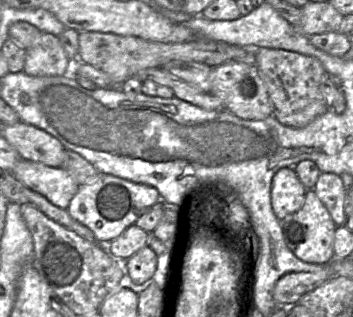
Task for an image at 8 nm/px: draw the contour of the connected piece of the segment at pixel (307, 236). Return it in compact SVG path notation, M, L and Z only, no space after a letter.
M307 189L303 206L297 212L280 220L280 225L288 248L300 260L308 263L327 264L335 258L333 241L337 226L313 189Z

